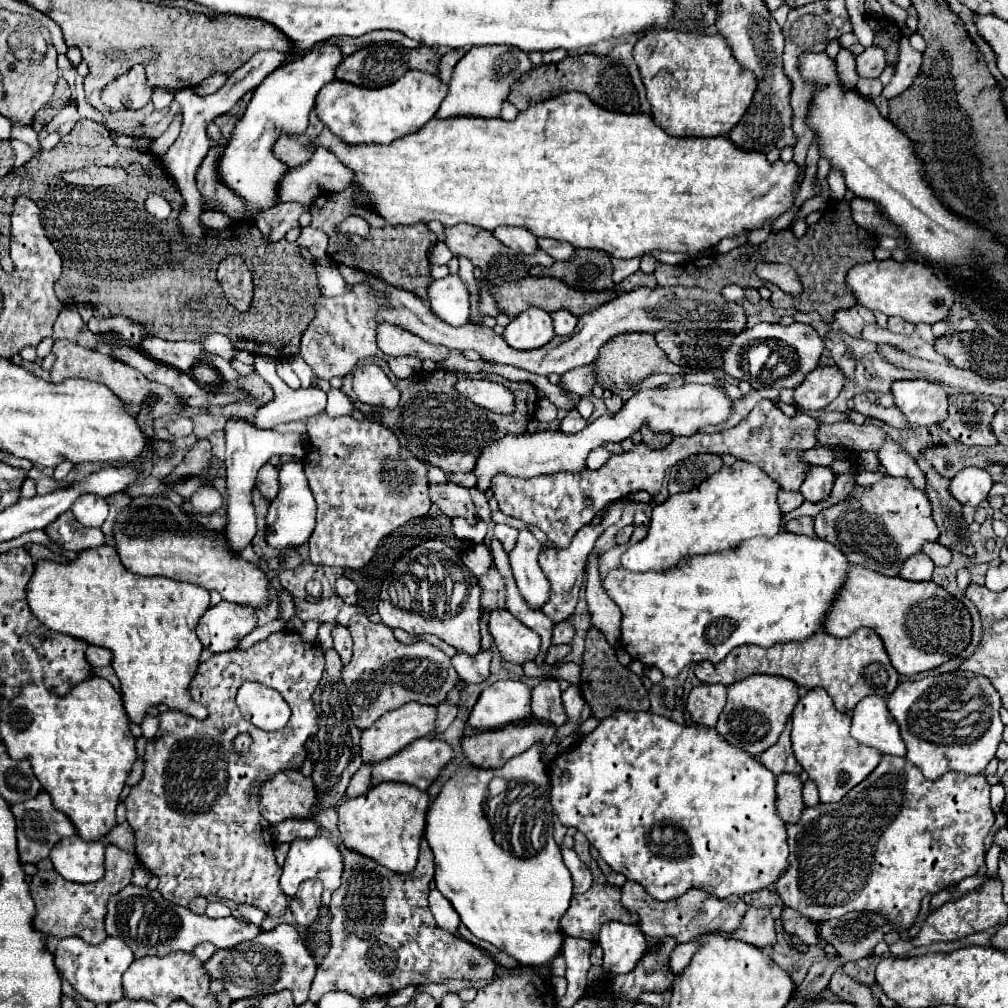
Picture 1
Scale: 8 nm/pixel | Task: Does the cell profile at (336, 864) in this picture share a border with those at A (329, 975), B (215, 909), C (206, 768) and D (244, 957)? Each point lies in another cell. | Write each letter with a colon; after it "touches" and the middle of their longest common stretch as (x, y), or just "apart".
A: touches (342, 867)
B: apart
C: touches (280, 884)
D: apart

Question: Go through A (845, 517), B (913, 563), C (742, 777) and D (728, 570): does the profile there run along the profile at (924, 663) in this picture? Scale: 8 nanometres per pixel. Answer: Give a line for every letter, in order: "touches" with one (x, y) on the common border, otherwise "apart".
A: touches (874, 571)
B: touches (913, 580)
C: apart
D: touches (837, 597)

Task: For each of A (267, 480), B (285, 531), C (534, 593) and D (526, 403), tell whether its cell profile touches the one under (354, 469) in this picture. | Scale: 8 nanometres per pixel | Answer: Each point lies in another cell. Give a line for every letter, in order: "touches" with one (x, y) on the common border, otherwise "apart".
A: apart
B: touches (314, 499)
C: apart
D: touches (393, 432)

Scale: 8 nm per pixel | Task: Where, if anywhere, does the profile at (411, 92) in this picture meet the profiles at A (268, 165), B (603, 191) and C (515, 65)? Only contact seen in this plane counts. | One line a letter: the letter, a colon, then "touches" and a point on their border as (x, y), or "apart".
A: touches (318, 92)
B: touches (373, 143)
C: touches (441, 101)

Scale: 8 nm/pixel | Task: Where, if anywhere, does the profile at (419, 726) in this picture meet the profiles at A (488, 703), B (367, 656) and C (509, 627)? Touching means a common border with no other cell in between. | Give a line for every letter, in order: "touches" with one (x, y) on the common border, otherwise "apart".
A: apart
B: touches (398, 708)
C: apart

